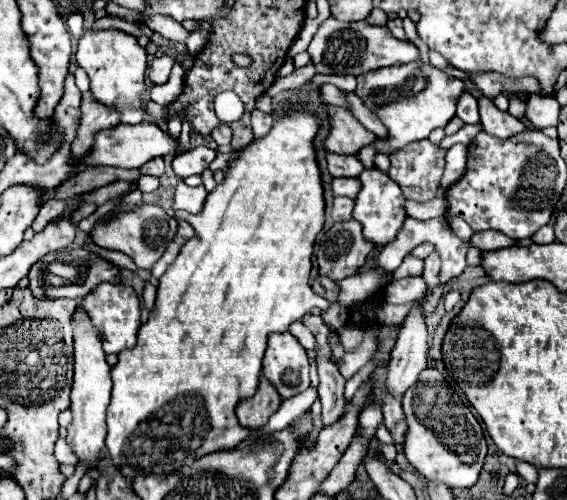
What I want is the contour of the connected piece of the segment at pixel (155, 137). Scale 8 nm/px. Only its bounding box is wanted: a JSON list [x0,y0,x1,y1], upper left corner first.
[88,122,180,168]

